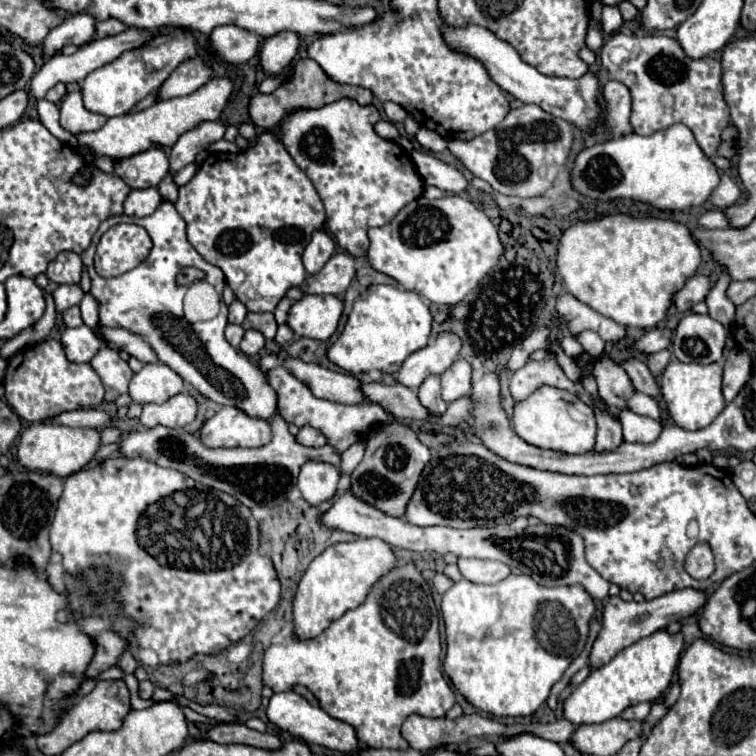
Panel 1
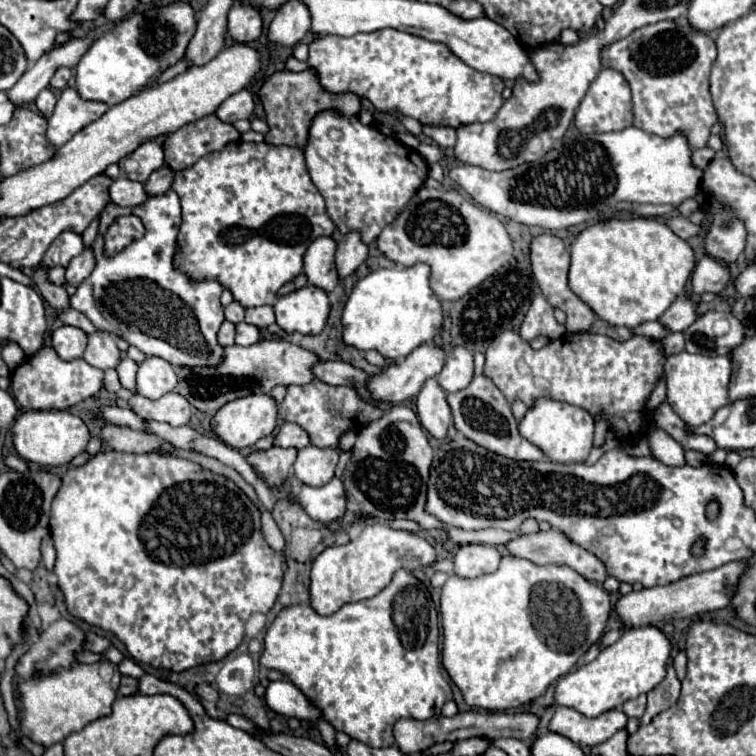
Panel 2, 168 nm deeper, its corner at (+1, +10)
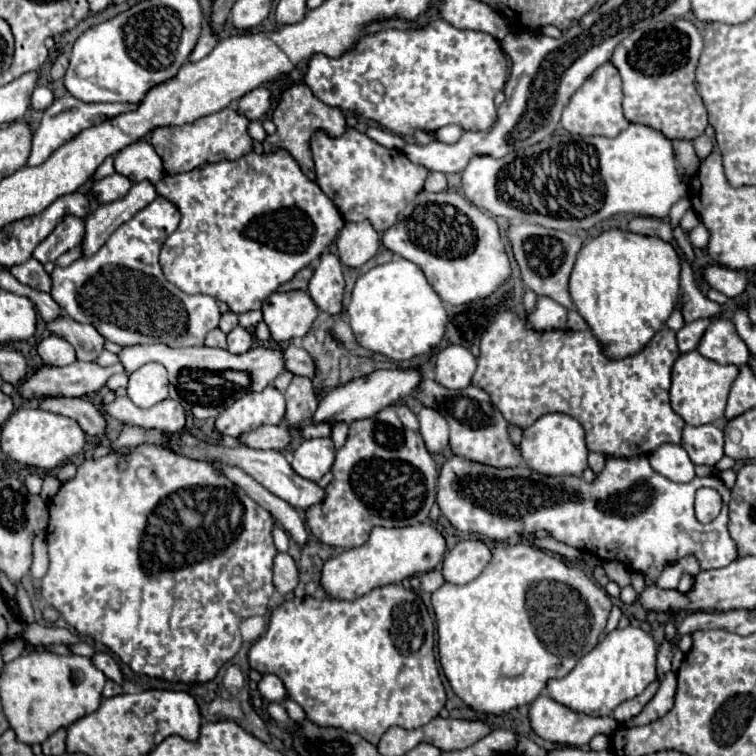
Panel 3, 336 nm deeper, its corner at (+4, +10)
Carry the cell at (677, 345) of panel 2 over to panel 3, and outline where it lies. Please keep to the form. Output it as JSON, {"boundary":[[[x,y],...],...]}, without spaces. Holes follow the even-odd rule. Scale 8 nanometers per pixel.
{"boundary":[[[694,320],[690,324],[686,324],[682,330],[678,330],[678,348],[680,352],[692,352],[698,342],[700,342],[700,336],[704,336],[706,328],[708,328],[710,320]]]}

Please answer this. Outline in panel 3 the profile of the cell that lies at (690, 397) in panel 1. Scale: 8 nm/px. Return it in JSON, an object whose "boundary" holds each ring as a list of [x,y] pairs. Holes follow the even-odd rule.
{"boundary":[[[698,350],[680,354],[680,358],[672,366],[672,388],[670,388],[672,410],[678,416],[682,416],[684,422],[690,426],[704,426],[704,424],[718,422],[724,416],[728,392],[738,372],[740,370],[736,366],[722,366],[714,360],[700,356]]]}

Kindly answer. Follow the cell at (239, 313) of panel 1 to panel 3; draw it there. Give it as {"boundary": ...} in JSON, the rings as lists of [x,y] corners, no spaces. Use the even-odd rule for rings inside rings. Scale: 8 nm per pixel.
{"boundary":[[[228,312],[228,314],[222,314],[222,318],[220,318],[220,324],[218,324],[218,328],[224,332],[224,334],[228,334],[232,328],[236,328],[238,326],[238,316],[234,314],[234,312]]]}

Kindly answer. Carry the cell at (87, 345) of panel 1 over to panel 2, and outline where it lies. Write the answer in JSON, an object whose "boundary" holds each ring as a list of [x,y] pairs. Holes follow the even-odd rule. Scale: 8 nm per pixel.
{"boundary":[[[59,326],[53,336],[51,336],[51,344],[57,350],[57,354],[63,360],[73,360],[73,358],[81,358],[85,348],[87,348],[87,334],[81,328],[75,326]]]}

